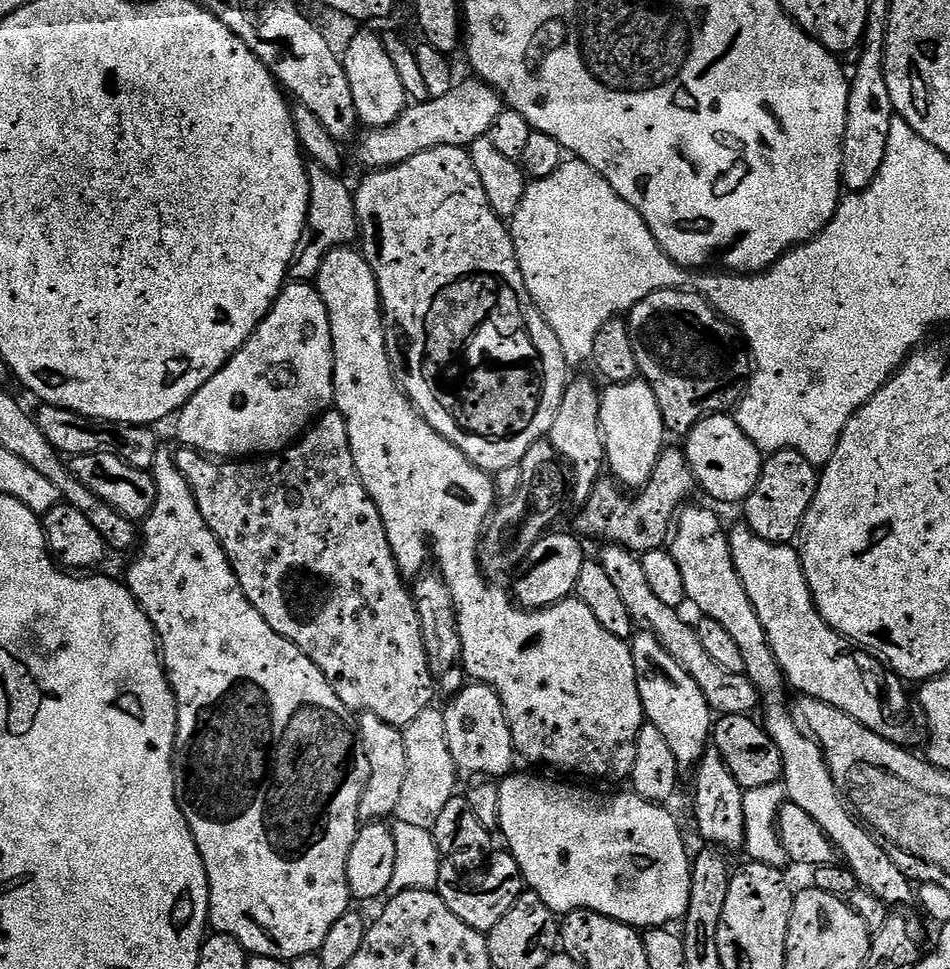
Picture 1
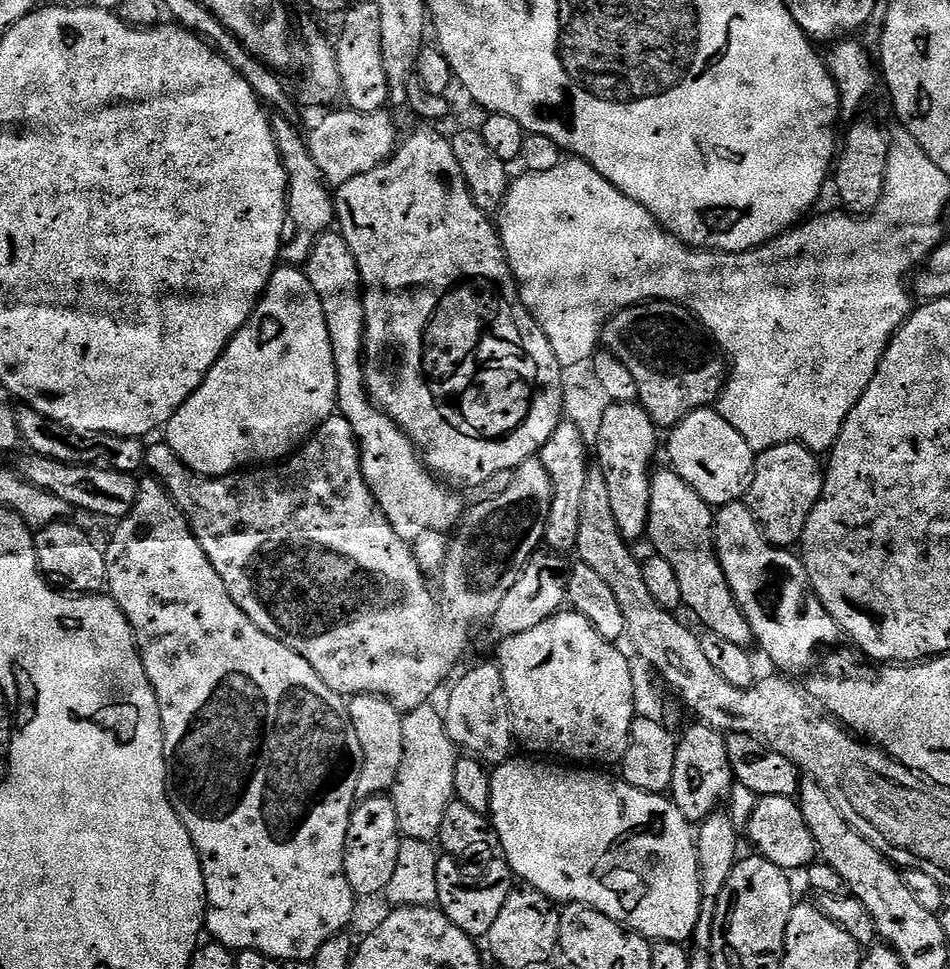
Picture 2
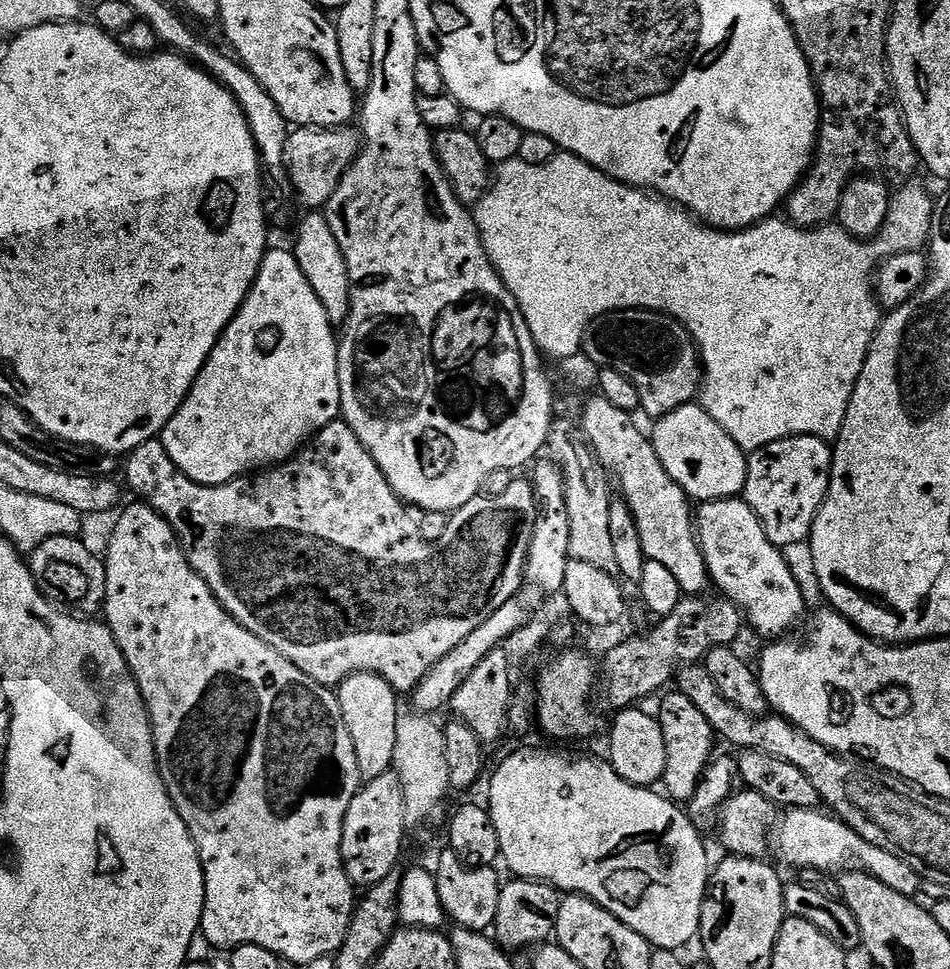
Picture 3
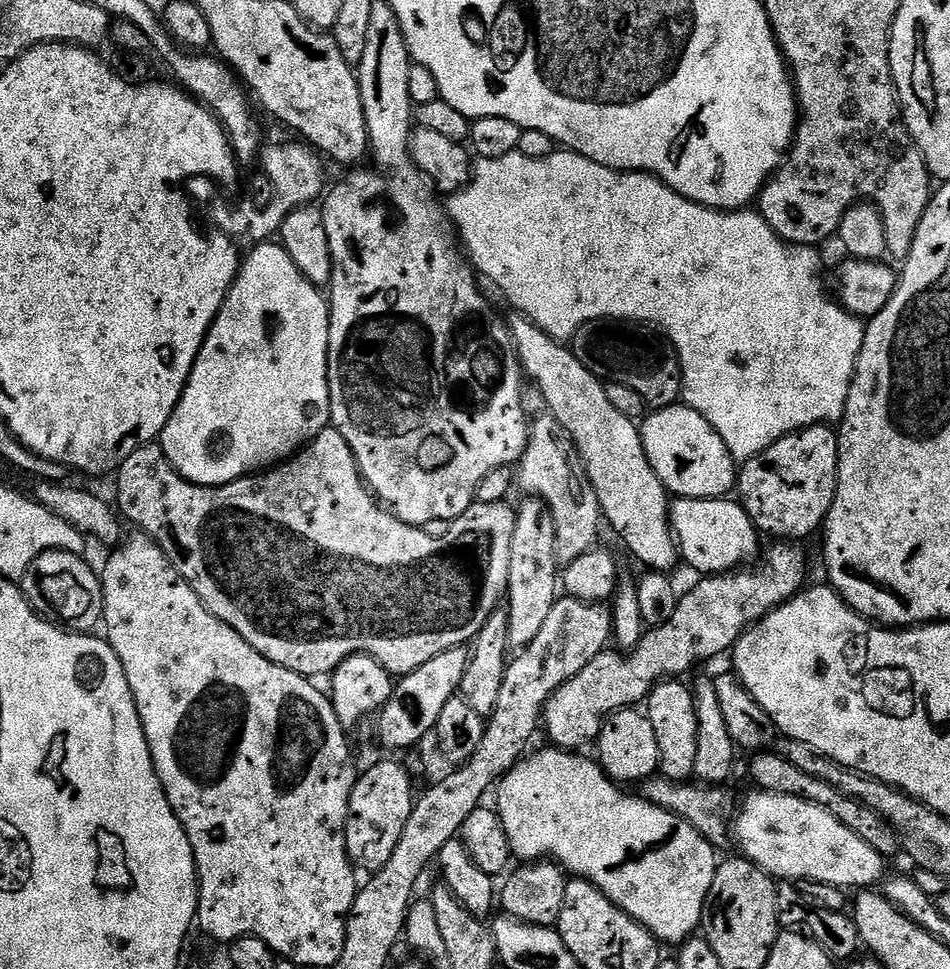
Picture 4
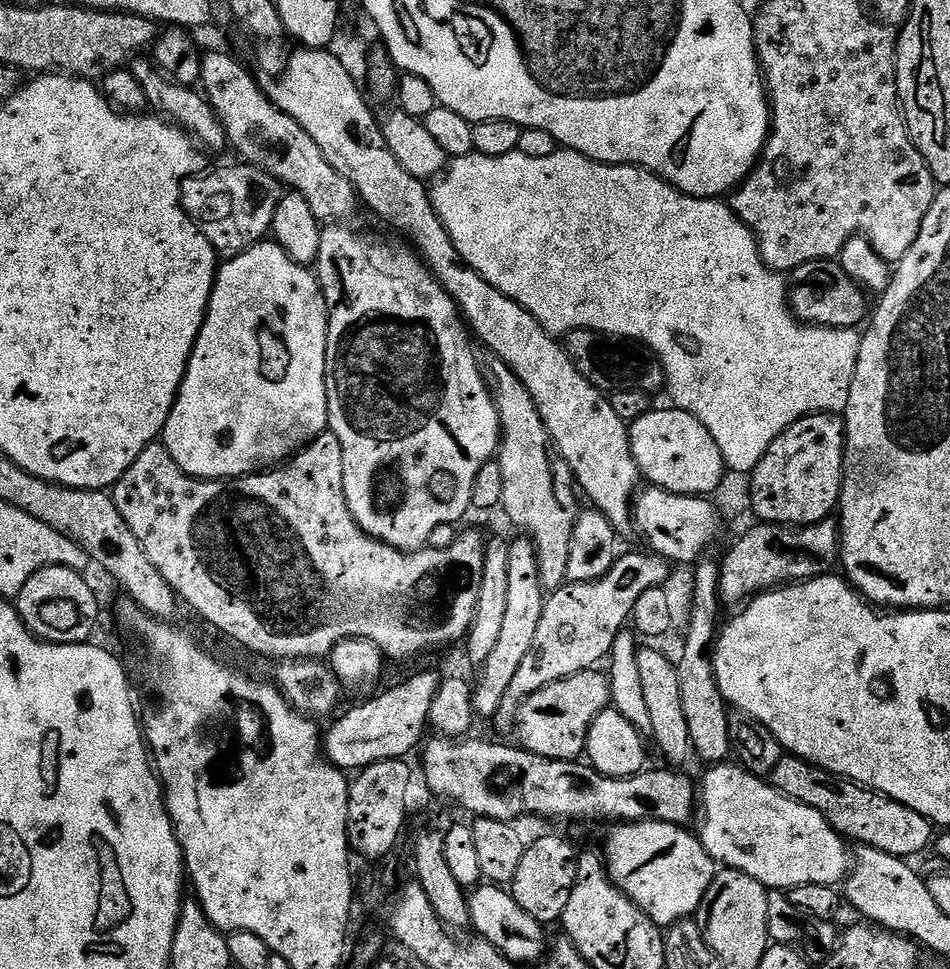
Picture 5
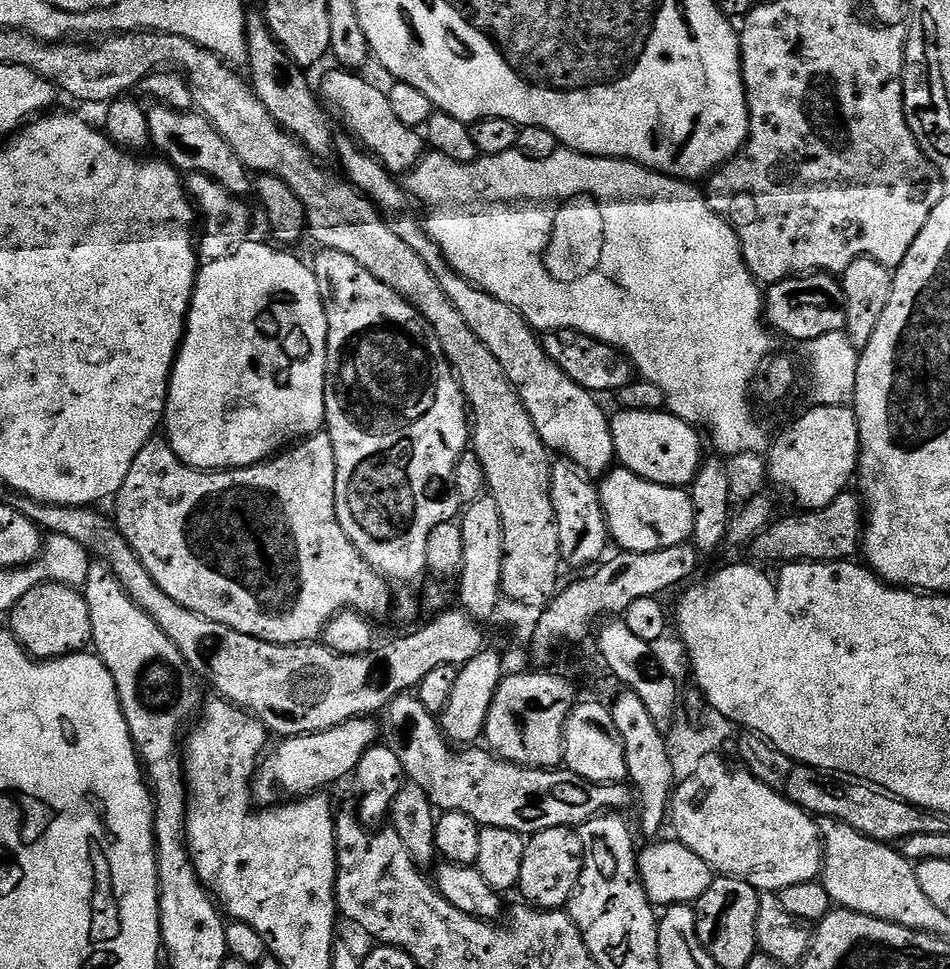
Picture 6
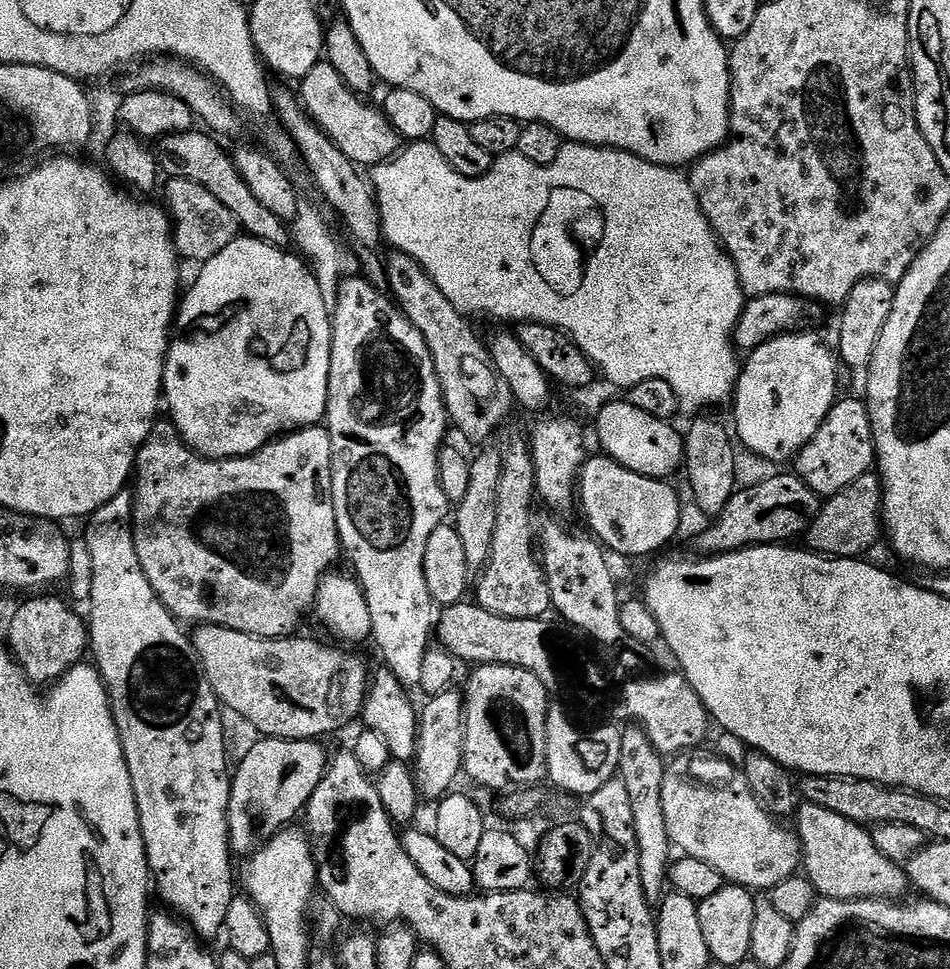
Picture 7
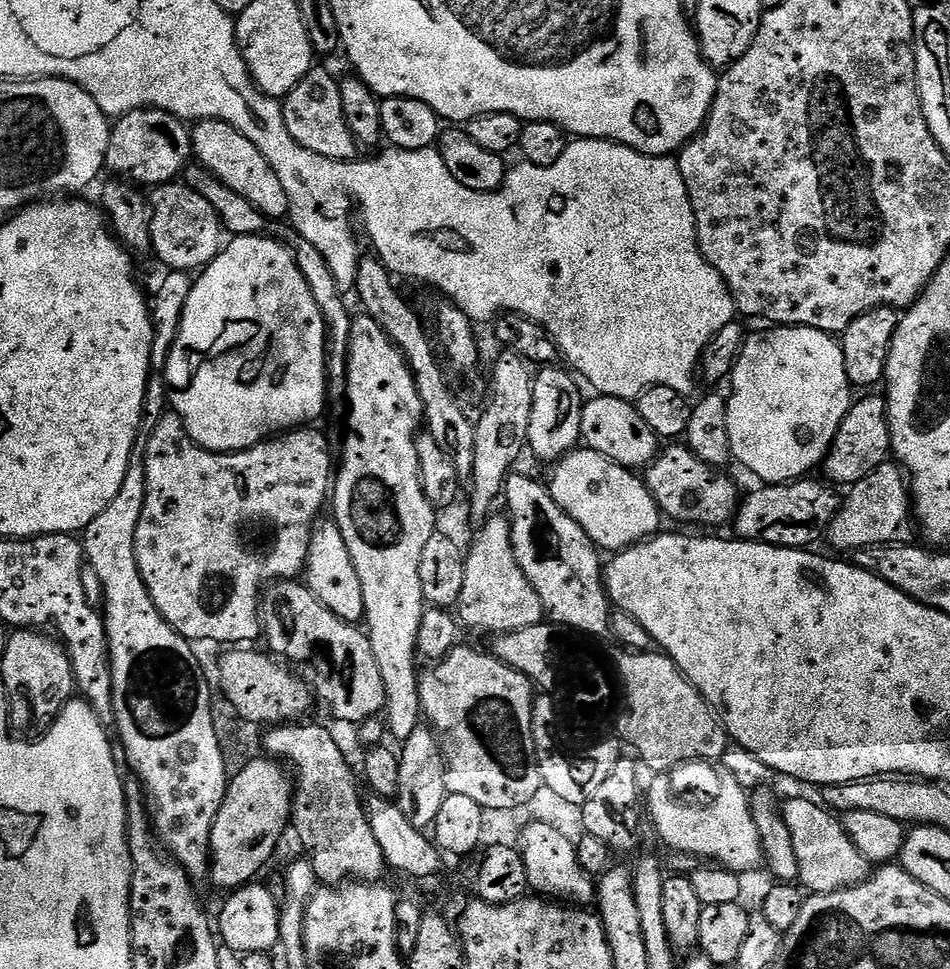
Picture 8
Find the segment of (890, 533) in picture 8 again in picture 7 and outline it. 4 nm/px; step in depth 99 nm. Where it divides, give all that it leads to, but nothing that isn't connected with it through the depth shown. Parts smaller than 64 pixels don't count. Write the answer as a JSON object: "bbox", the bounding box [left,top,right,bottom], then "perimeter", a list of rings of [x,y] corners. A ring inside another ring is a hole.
{"bbox":[806,474,882,560],"perimeter":[[[869,474],[858,478],[846,490],[827,497],[820,514],[806,533],[807,547],[821,556],[831,556],[841,560],[855,560],[867,557],[868,551],[882,536],[882,493],[880,477]]]}

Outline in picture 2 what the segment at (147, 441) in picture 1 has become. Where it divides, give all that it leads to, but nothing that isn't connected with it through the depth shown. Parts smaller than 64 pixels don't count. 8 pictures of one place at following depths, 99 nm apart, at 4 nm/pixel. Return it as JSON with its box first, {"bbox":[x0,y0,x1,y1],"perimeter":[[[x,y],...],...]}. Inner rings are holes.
{"bbox":[16,406,146,474],"perimeter":[[[27,406],[17,407],[16,417],[23,447],[29,453],[51,460],[63,460],[66,464],[101,464],[119,472],[133,474],[144,468],[146,444],[143,439],[134,436],[115,436],[105,432],[75,432],[63,428],[58,422],[47,420],[42,414],[38,414],[38,410]]]}

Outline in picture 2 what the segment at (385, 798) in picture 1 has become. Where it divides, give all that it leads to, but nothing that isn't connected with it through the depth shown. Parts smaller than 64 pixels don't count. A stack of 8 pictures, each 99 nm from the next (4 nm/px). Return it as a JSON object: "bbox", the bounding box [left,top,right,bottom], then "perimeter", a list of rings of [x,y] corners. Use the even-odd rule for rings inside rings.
{"bbox":[347,696,404,801],"perimeter":[[[354,696],[347,701],[347,705],[354,734],[358,734],[358,743],[362,746],[362,770],[358,774],[357,801],[391,793],[402,767],[404,717],[389,700],[383,700],[381,696]]]}

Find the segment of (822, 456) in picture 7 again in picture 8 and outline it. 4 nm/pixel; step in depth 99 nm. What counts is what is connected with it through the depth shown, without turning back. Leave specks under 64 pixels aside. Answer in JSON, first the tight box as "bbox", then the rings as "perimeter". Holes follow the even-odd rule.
{"bbox":[822,394,892,486],"perimeter":[[[864,394],[855,401],[852,409],[846,414],[832,448],[824,457],[822,472],[833,485],[851,486],[866,478],[870,470],[882,466],[889,459],[892,450],[890,426],[888,425],[888,402],[883,395]]]}

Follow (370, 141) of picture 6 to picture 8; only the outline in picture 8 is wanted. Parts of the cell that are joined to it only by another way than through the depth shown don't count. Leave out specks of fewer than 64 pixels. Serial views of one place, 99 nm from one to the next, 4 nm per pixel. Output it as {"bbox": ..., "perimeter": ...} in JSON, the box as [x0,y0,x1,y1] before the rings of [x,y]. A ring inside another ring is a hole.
{"bbox":[283,66,358,161],"perimeter":[[[313,66],[308,73],[283,97],[286,130],[294,137],[298,146],[322,154],[322,158],[331,160],[355,161],[358,156],[358,145],[354,134],[346,126],[346,114],[342,110],[342,94],[337,77],[332,77],[326,69]],[[357,152],[357,153],[356,153]]]}

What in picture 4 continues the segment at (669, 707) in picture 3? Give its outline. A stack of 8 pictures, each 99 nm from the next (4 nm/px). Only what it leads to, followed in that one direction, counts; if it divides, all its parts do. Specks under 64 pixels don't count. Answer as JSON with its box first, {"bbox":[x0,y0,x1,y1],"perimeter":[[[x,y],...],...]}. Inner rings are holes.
{"bbox":[646,678,698,782],"perimeter":[[[669,678],[657,684],[647,698],[646,715],[658,738],[659,775],[666,780],[688,782],[693,779],[694,757],[698,755],[698,714],[694,710],[691,687],[680,683],[684,682]]]}

